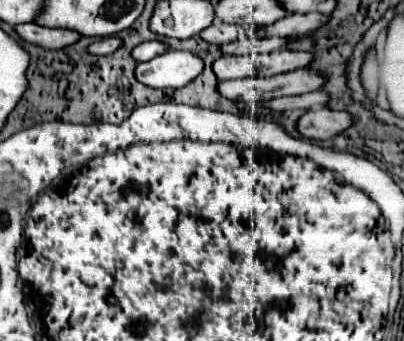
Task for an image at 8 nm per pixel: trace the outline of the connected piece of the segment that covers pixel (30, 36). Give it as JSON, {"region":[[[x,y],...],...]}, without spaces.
{"region":[[[30,22],[30,24],[20,24],[16,26],[16,32],[26,40],[26,42],[32,42],[32,44],[38,44],[38,46],[44,46],[44,48],[54,48],[54,50],[60,50],[60,48],[66,48],[74,42],[80,40],[80,34],[74,32],[74,30],[58,30],[58,28],[44,28],[36,22]]]}

